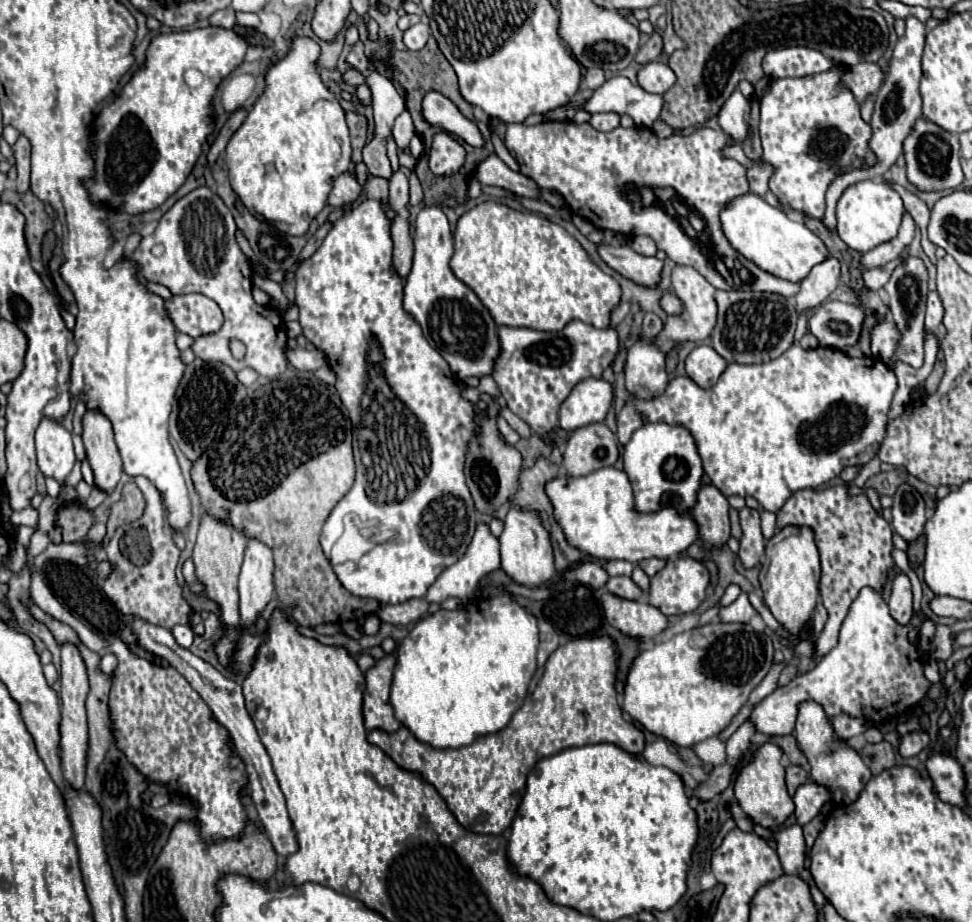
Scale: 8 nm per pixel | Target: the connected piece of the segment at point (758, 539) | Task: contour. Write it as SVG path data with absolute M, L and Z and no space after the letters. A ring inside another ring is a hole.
M743 507L739 511L739 519L741 519L741 529L743 529L739 557L741 557L745 567L753 567L761 561L763 551L765 551L765 539L763 539L763 533L761 533L759 511Z

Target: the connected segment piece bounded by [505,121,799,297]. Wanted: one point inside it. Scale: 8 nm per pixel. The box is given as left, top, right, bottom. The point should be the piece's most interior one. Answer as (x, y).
(628, 180)

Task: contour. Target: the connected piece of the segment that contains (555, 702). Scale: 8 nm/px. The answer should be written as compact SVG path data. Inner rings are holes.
M609 635L571 639L549 655L543 677L537 687L531 689L525 703L505 729L497 731L497 735L483 735L475 743L459 749L435 749L413 739L411 731L401 727L395 719L389 703L395 655L385 655L365 673L367 689L363 697L363 715L365 727L371 731L369 741L381 747L399 767L421 773L423 779L447 801L449 809L467 831L499 835L507 831L515 819L531 765L541 757L589 743L615 743L633 755L643 753L643 731L623 719L623 711L617 703L617 661L619 651Z

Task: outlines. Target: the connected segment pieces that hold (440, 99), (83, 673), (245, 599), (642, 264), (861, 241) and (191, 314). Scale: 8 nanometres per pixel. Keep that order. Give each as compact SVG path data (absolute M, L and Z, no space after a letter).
M429 91L425 95L425 99L423 99L423 115L431 125L465 139L473 147L483 145L483 137L481 137L475 121L469 121L467 117L463 117L459 113L459 109L447 97L443 97L441 93Z
M63 643L61 647L61 765L63 775L75 789L83 789L85 781L85 757L87 757L87 717L85 699L89 693L87 667L75 643Z
M249 539L239 575L241 621L245 625L251 625L259 611L263 611L263 607L271 601L273 593L275 583L271 549L259 539Z
M599 243L597 253L611 269L619 271L623 277L633 279L639 285L655 287L659 283L663 261L657 259L657 257L639 255L629 245L613 247L613 245L607 245L607 243Z
M859 181L847 187L837 203L837 233L855 251L867 253L873 247L891 241L897 231L901 217L905 213L899 193L885 181Z
M201 293L175 295L165 303L165 307L175 327L191 337L215 333L223 325L223 313L219 305Z

